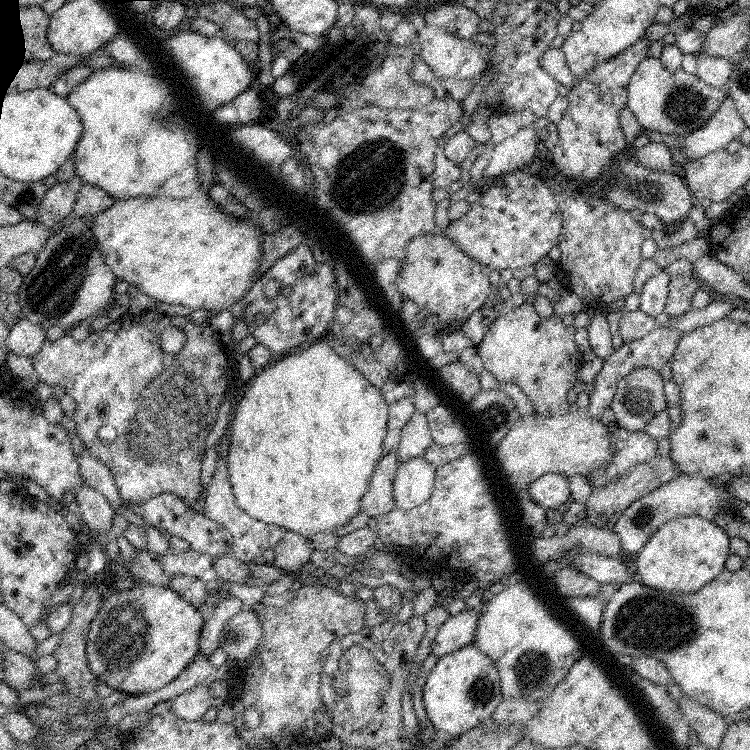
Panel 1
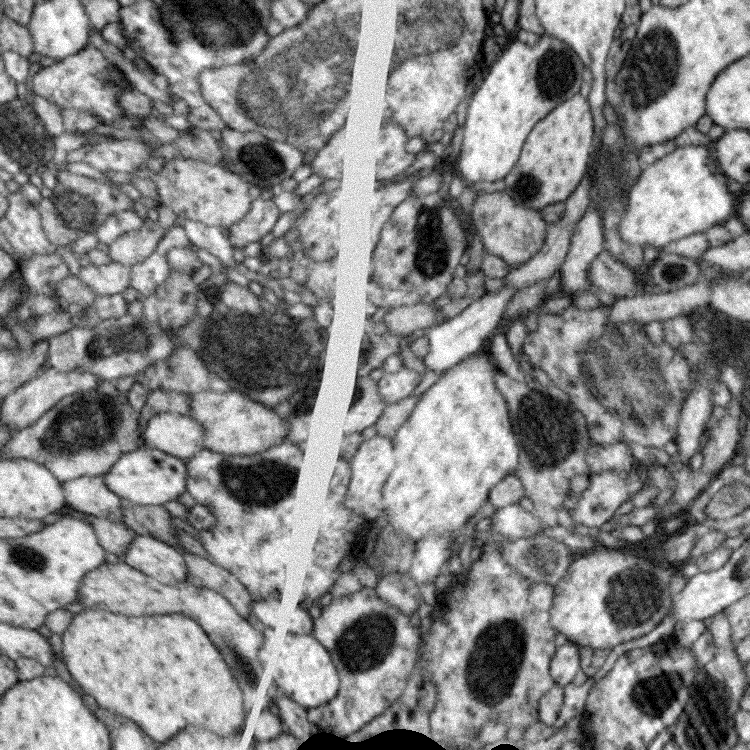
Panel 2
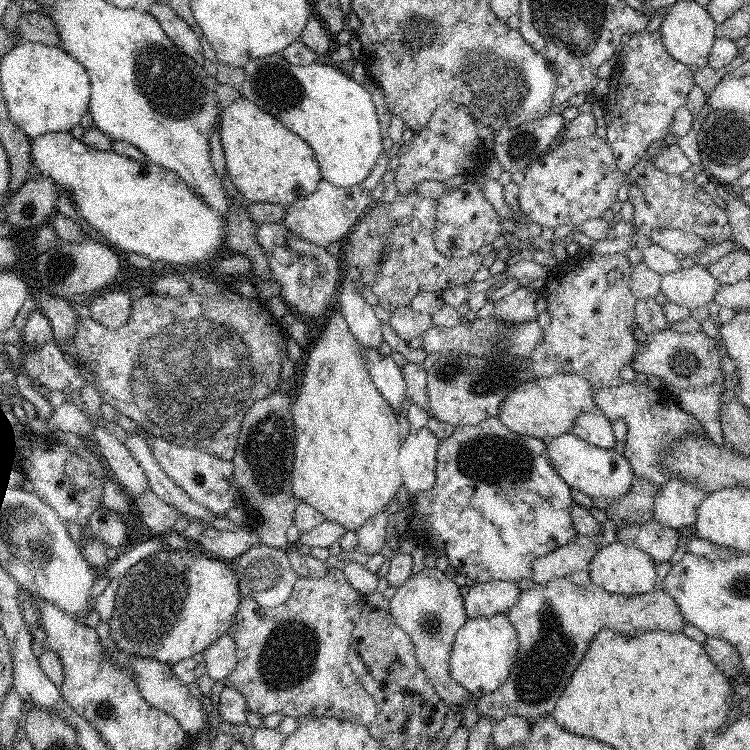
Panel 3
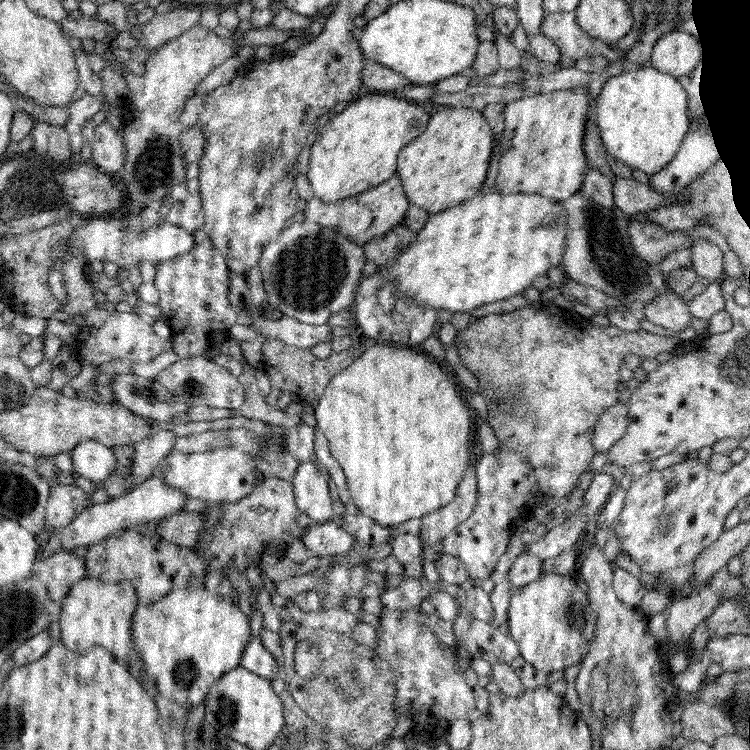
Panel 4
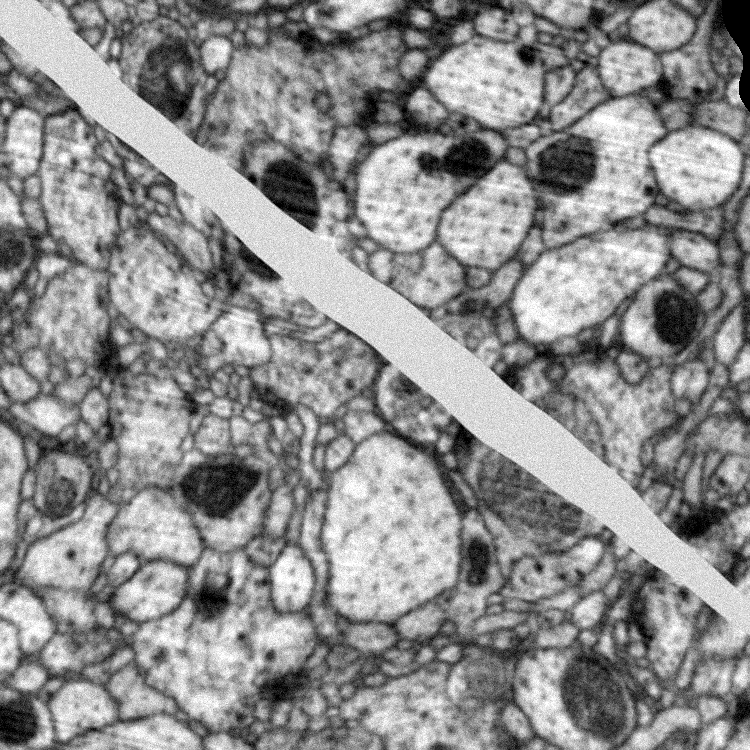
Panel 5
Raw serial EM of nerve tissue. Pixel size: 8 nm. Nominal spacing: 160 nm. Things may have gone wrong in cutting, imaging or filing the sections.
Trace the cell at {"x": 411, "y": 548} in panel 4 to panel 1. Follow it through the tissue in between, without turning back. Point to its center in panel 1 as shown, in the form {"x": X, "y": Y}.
{"x": 292, "y": 552}

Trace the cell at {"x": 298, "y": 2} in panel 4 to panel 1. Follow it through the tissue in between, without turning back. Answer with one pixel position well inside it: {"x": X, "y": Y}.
{"x": 310, "y": 10}

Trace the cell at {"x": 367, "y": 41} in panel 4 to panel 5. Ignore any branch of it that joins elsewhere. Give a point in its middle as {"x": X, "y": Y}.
{"x": 502, "y": 86}

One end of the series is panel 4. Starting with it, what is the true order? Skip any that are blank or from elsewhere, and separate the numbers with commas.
4, 1, 5, 3, 2

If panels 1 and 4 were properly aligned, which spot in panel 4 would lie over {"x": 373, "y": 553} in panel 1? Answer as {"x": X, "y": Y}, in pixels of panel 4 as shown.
{"x": 333, "y": 561}

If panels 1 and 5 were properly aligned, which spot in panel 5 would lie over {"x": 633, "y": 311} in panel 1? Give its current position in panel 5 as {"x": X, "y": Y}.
{"x": 59, "y": 389}

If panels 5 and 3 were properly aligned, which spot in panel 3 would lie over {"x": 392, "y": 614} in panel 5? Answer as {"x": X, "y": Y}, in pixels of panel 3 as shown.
{"x": 337, "y": 509}

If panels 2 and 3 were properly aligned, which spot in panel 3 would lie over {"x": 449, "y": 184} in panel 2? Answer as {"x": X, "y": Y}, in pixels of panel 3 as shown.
{"x": 378, "y": 185}

